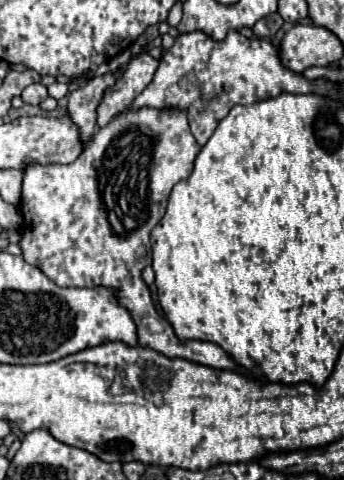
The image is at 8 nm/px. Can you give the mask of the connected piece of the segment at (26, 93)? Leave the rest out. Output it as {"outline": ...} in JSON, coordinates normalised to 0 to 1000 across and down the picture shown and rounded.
{"outline":[[[96,173],[78,185],[67,185],[67,194],[61,194],[67,215],[84,215],[84,219],[113,219],[137,202],[142,202],[137,198],[137,181],[119,177],[119,173]]]}

